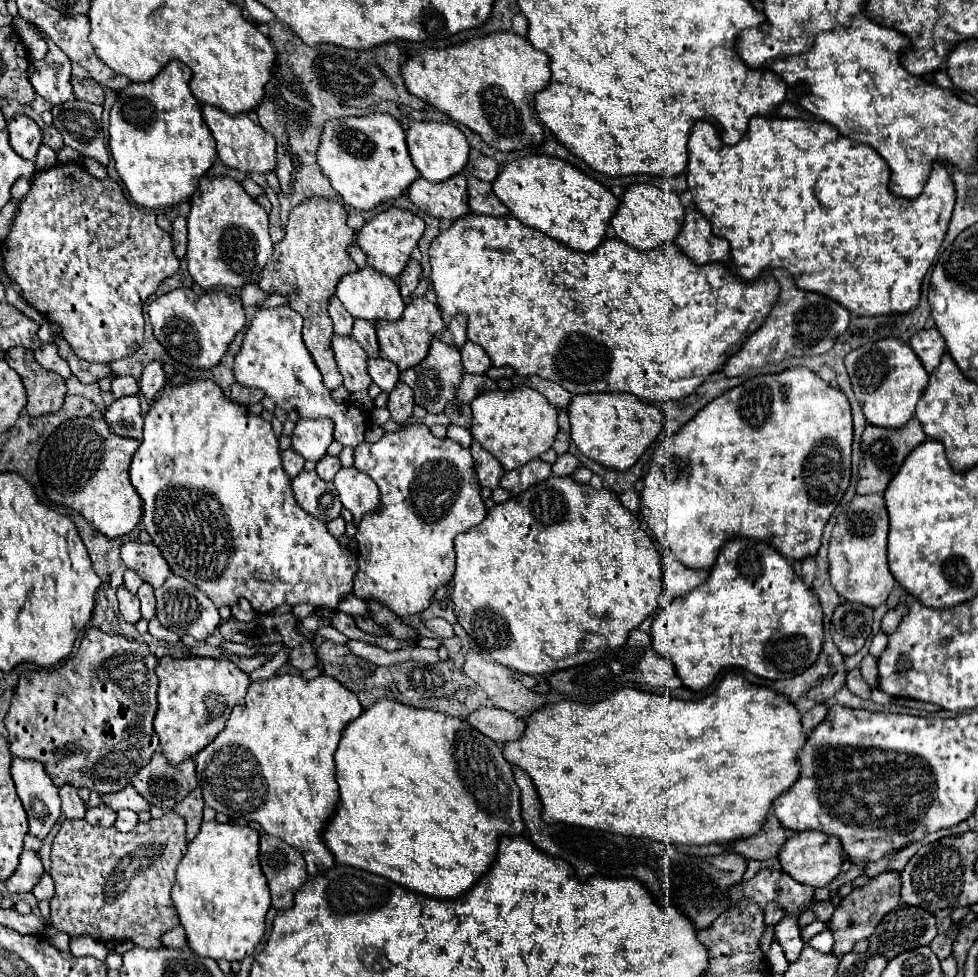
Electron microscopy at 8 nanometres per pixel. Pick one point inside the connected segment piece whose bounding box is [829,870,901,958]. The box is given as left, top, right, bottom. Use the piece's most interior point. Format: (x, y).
(855, 918)

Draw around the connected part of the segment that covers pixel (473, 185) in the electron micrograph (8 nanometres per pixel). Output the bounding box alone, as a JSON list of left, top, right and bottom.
[467,176,509,216]

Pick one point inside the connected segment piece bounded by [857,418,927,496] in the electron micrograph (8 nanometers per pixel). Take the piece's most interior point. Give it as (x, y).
(884, 450)

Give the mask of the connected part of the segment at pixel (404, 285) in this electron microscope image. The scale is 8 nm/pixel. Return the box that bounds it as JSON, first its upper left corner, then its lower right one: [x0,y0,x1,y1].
[397,260,421,298]

